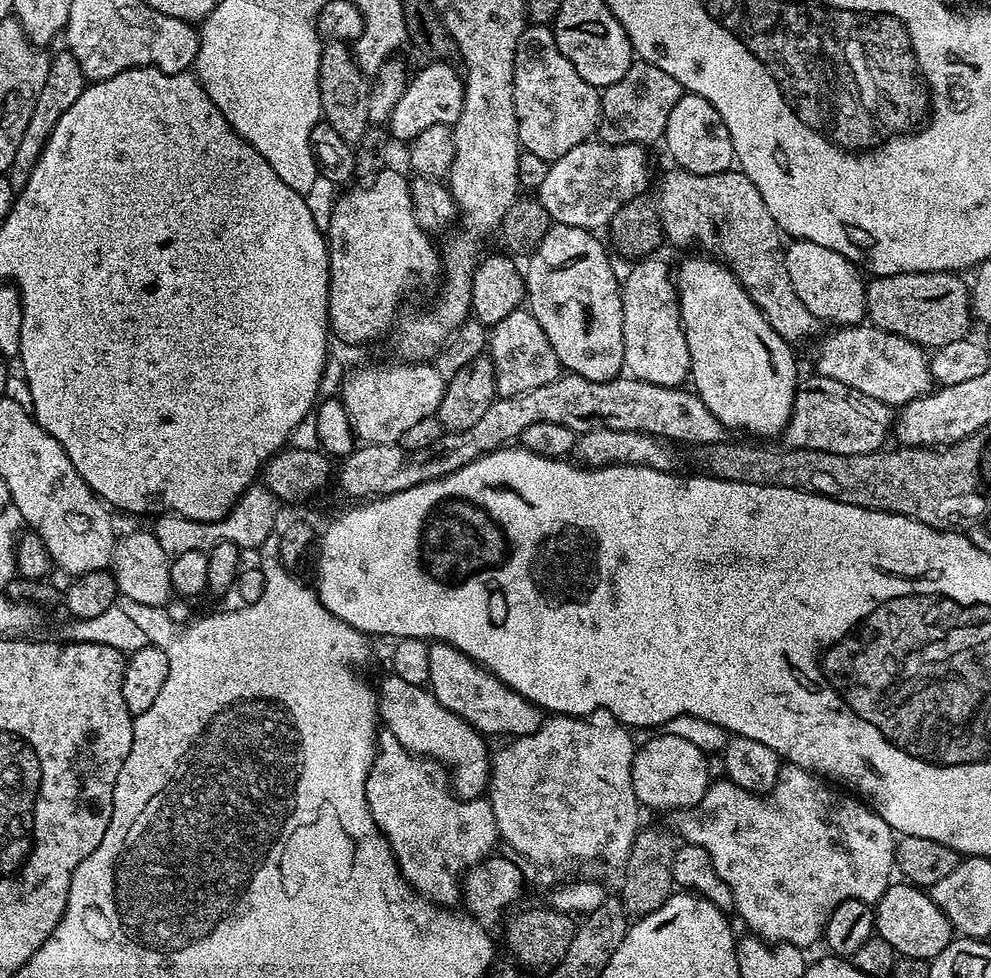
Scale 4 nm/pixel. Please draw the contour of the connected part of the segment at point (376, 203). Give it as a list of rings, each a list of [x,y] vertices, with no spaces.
[[[392,166],[385,167],[384,171],[379,172],[379,174],[377,174],[374,180],[369,184],[365,184],[363,186],[355,186],[356,188],[349,187],[347,190],[344,190],[344,191],[349,190],[349,192],[344,192],[341,194],[340,197],[337,198],[336,205],[333,206],[332,213],[330,213],[328,216],[328,228],[326,224],[326,239],[328,241],[328,327],[330,329],[331,335],[335,337],[335,339],[337,336],[337,338],[340,339],[341,342],[344,344],[368,344],[371,342],[371,340],[376,340],[379,338],[379,336],[386,335],[387,332],[389,335],[389,333],[393,331],[394,325],[398,319],[398,313],[401,311],[401,309],[399,310],[400,303],[403,302],[404,295],[406,295],[407,292],[411,290],[411,288],[416,288],[416,287],[424,288],[427,286],[427,284],[432,284],[432,283],[434,283],[433,285],[435,285],[437,283],[438,277],[441,275],[442,258],[441,255],[438,253],[437,245],[435,248],[435,246],[432,245],[430,241],[428,241],[431,240],[429,233],[422,231],[422,229],[420,229],[420,227],[418,226],[418,222],[414,218],[414,206],[412,205],[412,195],[410,194],[410,190],[408,189],[409,183],[410,180],[407,175],[404,177],[402,173],[395,172],[395,170],[392,169]]]

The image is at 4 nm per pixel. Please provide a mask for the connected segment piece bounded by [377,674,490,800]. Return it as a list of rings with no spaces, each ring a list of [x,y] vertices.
[[[388,674],[380,686],[380,692],[378,688],[377,709],[383,727],[394,734],[404,749],[414,756],[435,760],[437,764],[447,766],[450,769],[450,787],[460,799],[474,800],[485,795],[490,771],[489,741],[475,728],[471,728],[461,716],[446,710],[446,706],[433,700],[431,691],[425,690],[418,684],[402,682],[402,678],[398,678],[395,674]]]

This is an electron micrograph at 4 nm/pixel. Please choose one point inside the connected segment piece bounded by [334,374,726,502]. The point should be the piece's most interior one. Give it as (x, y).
(371, 470)

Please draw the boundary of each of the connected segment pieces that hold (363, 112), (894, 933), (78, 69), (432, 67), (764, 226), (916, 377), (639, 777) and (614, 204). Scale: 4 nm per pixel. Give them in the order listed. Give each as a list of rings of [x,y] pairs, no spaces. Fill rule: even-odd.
[[[343,40],[327,41],[320,50],[320,65],[318,66],[314,88],[315,91],[320,91],[320,108],[324,111],[324,116],[322,116],[323,123],[334,126],[334,130],[338,130],[338,134],[342,134],[342,138],[348,144],[355,146],[360,143],[362,134],[366,134],[366,130],[370,127],[368,115],[370,80],[369,77],[364,77],[364,74],[366,75],[365,69],[363,67],[360,69],[356,65],[357,57],[354,55],[354,52],[354,57],[352,57],[351,51],[353,52],[353,49]]]
[[[893,882],[888,885],[882,898],[874,905],[876,914],[875,935],[882,937],[896,951],[897,956],[922,958],[932,961],[954,938],[951,922],[942,914],[940,907],[932,901],[925,889],[907,882]]]
[[[61,50],[57,56],[53,55],[49,59],[46,86],[42,86],[42,94],[38,94],[34,114],[30,114],[30,122],[26,122],[26,130],[22,130],[22,142],[18,142],[18,146],[14,150],[14,162],[6,173],[6,179],[8,179],[8,184],[12,187],[11,191],[13,193],[24,189],[34,166],[38,162],[38,158],[42,154],[44,144],[50,138],[50,134],[58,122],[58,118],[62,118],[62,114],[66,110],[70,110],[70,106],[74,106],[74,102],[78,102],[78,94],[82,94],[85,87],[84,71],[82,66],[78,66],[72,52]]]
[[[428,62],[425,65],[416,77],[413,75],[407,81],[407,88],[387,122],[386,128],[393,141],[411,142],[424,130],[429,130],[430,126],[456,124],[462,114],[465,81],[461,73],[459,71],[456,73],[451,68],[453,65],[448,62]]]
[[[672,166],[669,169],[660,180],[660,202],[658,200],[659,228],[663,239],[680,248],[688,248],[684,250],[699,250],[729,268],[754,306],[758,306],[766,322],[770,322],[770,326],[782,339],[797,342],[807,336],[819,337],[822,321],[810,314],[806,306],[802,306],[802,298],[798,298],[798,294],[794,294],[794,286],[790,286],[790,274],[784,265],[784,248],[780,244],[782,233],[774,222],[774,214],[766,210],[766,202],[762,202],[758,186],[754,186],[754,182],[750,182],[750,178],[746,178],[746,174],[739,170],[718,174],[690,174],[684,168]]]
[[[861,322],[855,326],[840,326],[826,336],[819,341],[820,349],[816,352],[815,371],[819,375],[834,378],[834,382],[842,382],[862,394],[870,394],[870,398],[878,398],[878,402],[889,406],[909,404],[911,400],[933,391],[934,379],[929,364],[930,356],[919,344],[911,344],[906,338],[890,334],[881,328],[874,328],[868,322]]]
[[[656,734],[653,740],[648,740],[636,749],[636,757],[632,759],[632,785],[636,799],[645,809],[657,808],[660,812],[675,814],[681,808],[692,808],[702,799],[710,783],[708,777],[709,757],[698,746],[686,742],[683,738],[674,738],[663,734]]]
[[[587,140],[551,161],[536,199],[553,223],[578,226],[594,232],[607,227],[628,201],[643,195],[648,182],[645,147],[639,144],[605,144]]]

